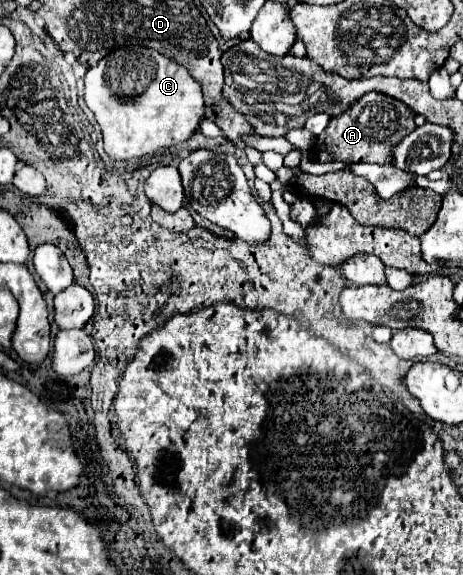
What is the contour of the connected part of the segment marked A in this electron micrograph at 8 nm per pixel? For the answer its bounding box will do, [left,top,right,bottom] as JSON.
[308,93,414,165]

